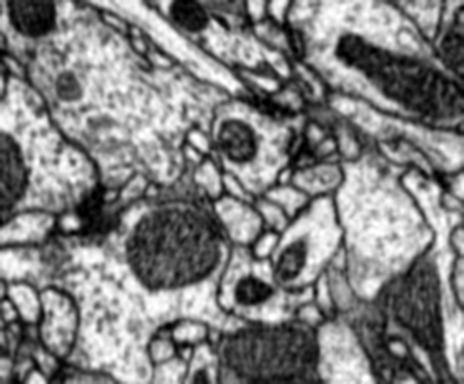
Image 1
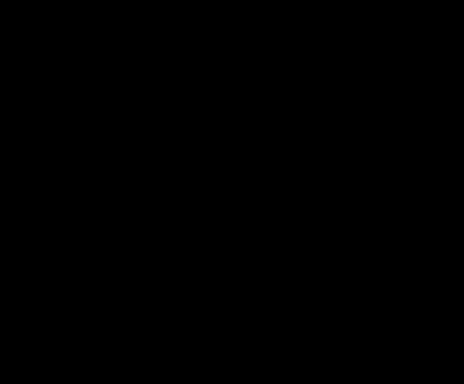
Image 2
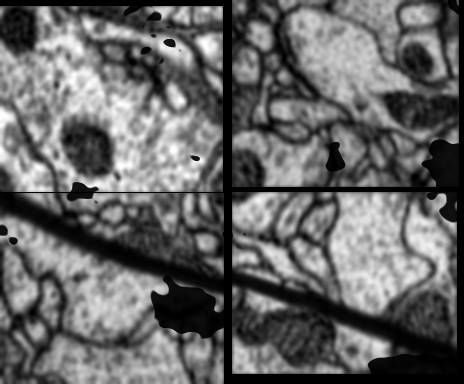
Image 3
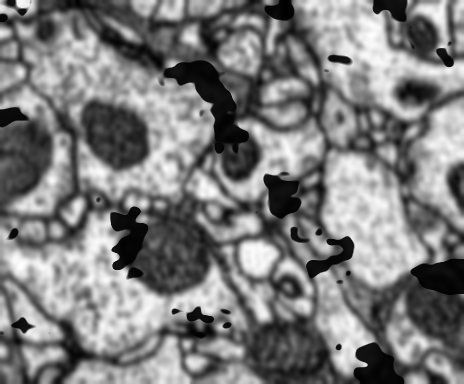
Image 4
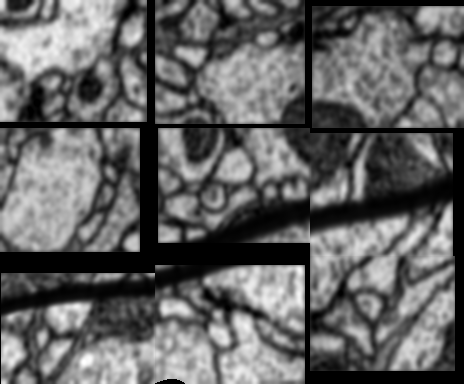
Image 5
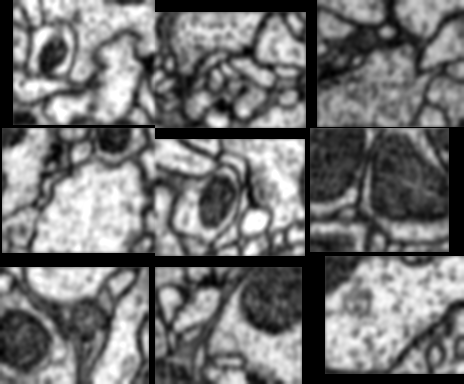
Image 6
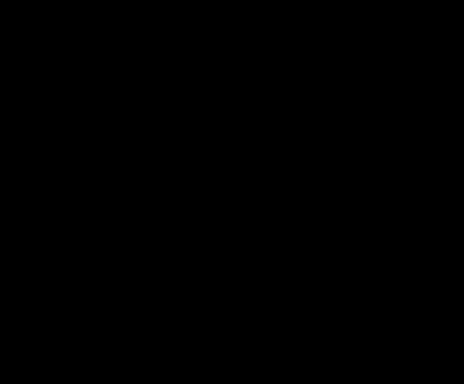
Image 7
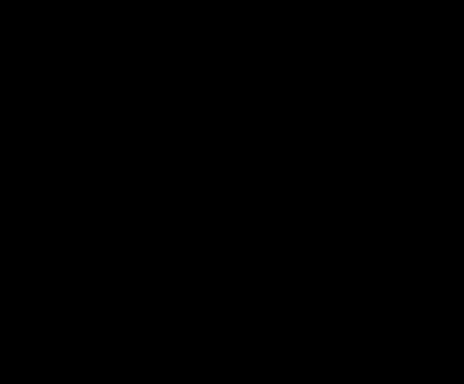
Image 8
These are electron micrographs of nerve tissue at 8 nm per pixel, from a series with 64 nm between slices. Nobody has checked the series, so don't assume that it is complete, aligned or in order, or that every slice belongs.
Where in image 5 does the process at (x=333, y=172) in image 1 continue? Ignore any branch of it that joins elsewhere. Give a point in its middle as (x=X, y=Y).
(x=107, y=195)

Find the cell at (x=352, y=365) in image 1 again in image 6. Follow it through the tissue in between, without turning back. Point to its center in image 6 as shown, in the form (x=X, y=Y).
(x=118, y=365)

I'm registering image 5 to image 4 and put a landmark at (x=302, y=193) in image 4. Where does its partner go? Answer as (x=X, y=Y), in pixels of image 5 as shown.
(x=113, y=178)

